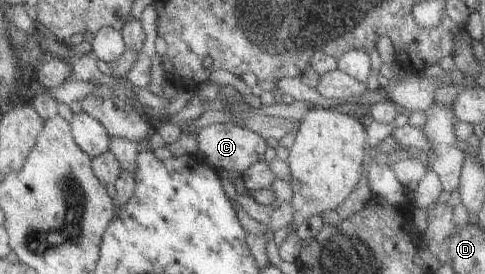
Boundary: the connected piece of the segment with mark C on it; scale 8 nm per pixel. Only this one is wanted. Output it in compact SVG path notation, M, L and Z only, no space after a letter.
M214 123L202 127L195 139L199 155L216 171L221 170L230 181L235 180L236 176L242 176L245 168L251 164L262 161L263 152L267 147L265 140L258 134L231 123Z

